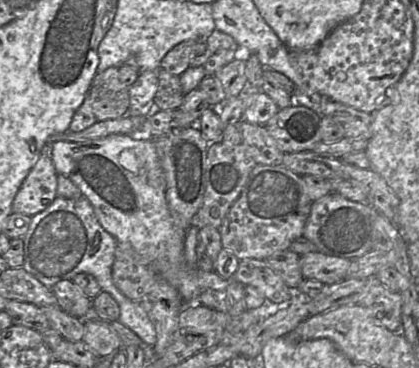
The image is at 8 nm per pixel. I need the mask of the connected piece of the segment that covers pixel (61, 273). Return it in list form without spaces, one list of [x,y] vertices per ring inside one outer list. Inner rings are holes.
[[[85,196],[78,199],[56,197],[44,211],[31,217],[24,241],[24,263],[22,268],[32,274],[47,288],[61,280],[72,280],[79,273],[89,273],[95,277],[101,291],[109,293],[118,303],[118,321],[135,332],[141,340],[153,346],[156,332],[146,311],[136,302],[127,298],[115,286],[112,266],[115,258],[117,240],[100,224],[92,204]]]

